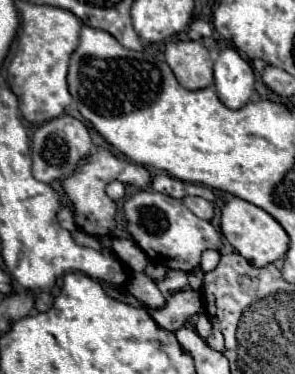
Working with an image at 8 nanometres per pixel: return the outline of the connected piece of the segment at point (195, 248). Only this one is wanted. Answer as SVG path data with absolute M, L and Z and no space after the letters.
M135 191L125 199L123 205L125 215L125 231L131 235L131 239L141 247L141 251L149 257L151 263L163 265L167 269L179 269L179 271L193 271L199 267L201 253L207 249L221 249L223 241L215 227L195 217L181 201L167 197L157 191Z

